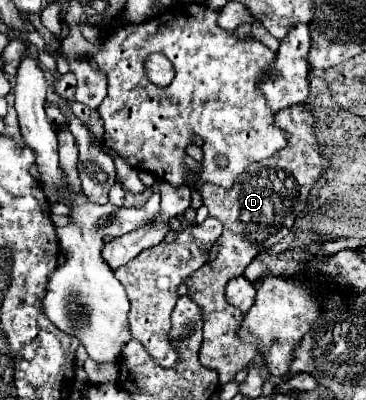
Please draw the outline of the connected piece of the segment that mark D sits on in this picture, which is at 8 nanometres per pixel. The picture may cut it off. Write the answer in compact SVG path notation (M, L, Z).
M294 104L278 112L278 124L288 128L288 148L270 156L268 160L256 162L244 170L244 176L236 180L232 190L216 188L212 184L200 184L200 194L210 216L224 224L220 248L210 264L204 264L188 280L188 294L196 298L204 318L204 340L200 346L200 362L214 368L220 374L220 382L234 380L236 372L246 368L260 352L256 344L240 338L244 312L226 300L226 282L244 272L256 254L268 250L272 244L282 240L290 230L298 214L304 212L308 194L316 180L330 168L330 156L324 154L324 146L316 138L316 114L308 104Z

